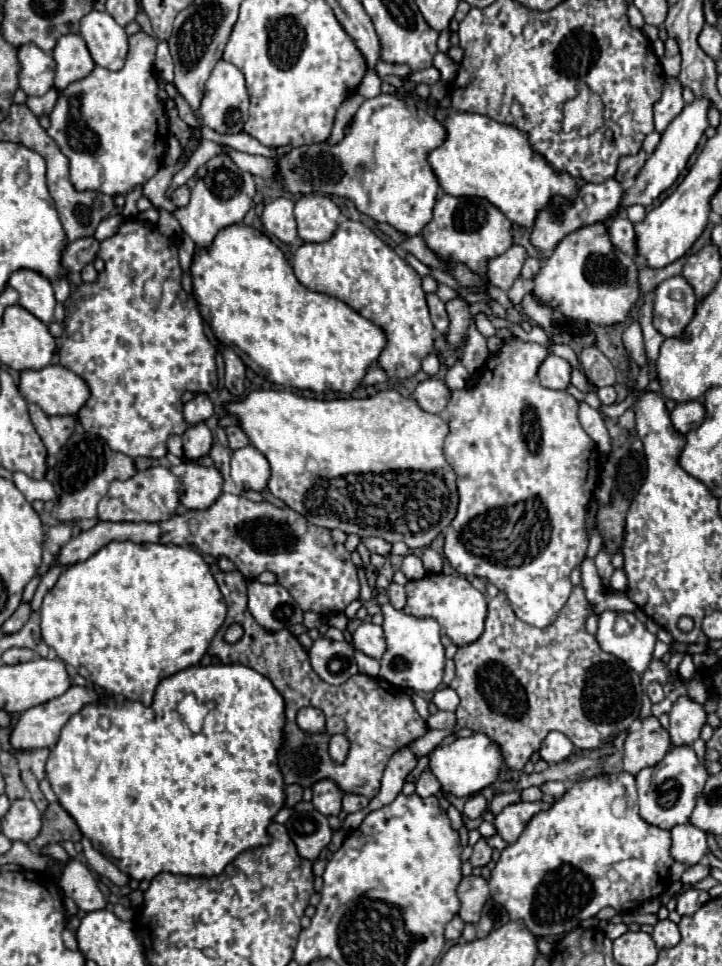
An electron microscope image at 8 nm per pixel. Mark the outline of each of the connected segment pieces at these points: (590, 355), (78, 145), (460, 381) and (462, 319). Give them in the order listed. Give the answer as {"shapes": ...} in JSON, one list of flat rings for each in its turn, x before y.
{"shapes":[[[588,346,588,348,582,350,582,354,580,354,580,364,582,364,582,368,584,368,586,378,588,378,596,388,614,386,614,382,616,382,614,366,610,364,610,360,608,360,596,346]],[[140,32,130,36,130,52,126,64,118,72,106,68,94,68,92,74,82,78,82,82,70,84,60,92,58,102,50,114,52,126,48,136,60,146,62,154,70,160,70,182,76,190,96,190,108,196,126,196,136,186,144,186,162,166,162,152,158,148,158,114,164,104,158,100,158,76,154,70,156,42]],[[456,362,452,368,448,368,448,374,446,374,446,384,452,388,452,390,458,390,458,388,466,388,466,382,468,382,470,374,466,372,466,368]],[[454,298,446,304,446,312,450,318,450,332,446,336,446,340,452,346,460,346,462,344,462,334,466,334,468,326,470,326,470,312,468,312,468,302,462,298]]]}

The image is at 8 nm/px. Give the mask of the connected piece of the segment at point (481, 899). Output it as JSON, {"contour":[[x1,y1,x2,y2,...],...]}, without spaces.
{"contour":[[468,876,460,882,458,898,462,902,462,908,460,908,458,916,462,918,462,922,476,924,480,920,480,912,482,912,486,898,488,898,488,892,490,892,488,882,484,878]]}

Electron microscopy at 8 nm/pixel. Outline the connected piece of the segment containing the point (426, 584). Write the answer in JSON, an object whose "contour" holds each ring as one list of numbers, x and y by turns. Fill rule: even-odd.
{"contour":[[428,574,420,580,408,582,406,596,408,596,408,602,406,602,404,612,416,618,434,618,440,624,440,632,446,634,456,646,468,646,476,642,484,632,488,600,464,576]]}

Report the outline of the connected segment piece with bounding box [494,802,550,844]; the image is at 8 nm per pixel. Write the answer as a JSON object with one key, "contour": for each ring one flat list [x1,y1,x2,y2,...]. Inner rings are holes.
{"contour":[[518,802,518,804,510,804,506,806,494,820,496,832,508,842,516,842,518,836,522,834,522,830,526,828,526,824,530,822,530,818,534,814,538,814,540,810,550,808,548,802]]}

